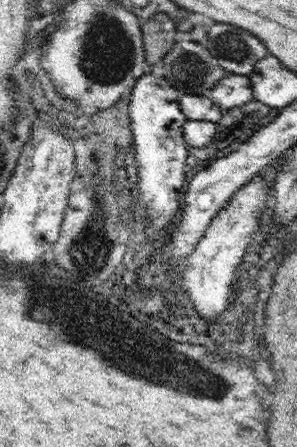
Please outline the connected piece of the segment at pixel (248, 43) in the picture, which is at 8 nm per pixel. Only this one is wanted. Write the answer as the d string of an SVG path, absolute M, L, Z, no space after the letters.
M213 24L209 28L209 50L226 73L248 75L255 62L267 56L259 38L231 24Z

